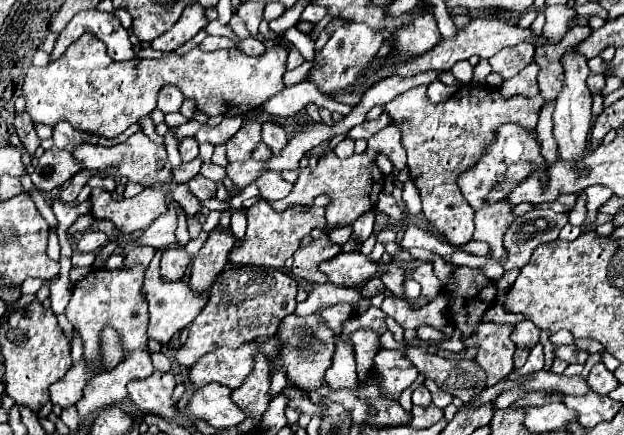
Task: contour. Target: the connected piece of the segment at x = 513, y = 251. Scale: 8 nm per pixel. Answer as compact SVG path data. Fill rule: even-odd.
M551 208L531 210L529 214L519 216L507 230L507 236L503 238L503 244L509 252L509 258L503 264L503 268L523 268L539 244L557 240L565 224L567 214L557 214Z

